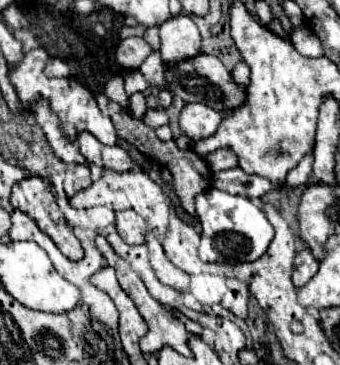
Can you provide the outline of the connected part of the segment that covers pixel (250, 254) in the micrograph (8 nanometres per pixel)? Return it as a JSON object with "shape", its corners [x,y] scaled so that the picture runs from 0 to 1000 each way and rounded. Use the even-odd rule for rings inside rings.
{"shape":[[[609,518],[574,545],[579,595],[591,605],[597,638],[591,638],[591,677],[585,699],[597,715],[615,721],[721,721],[762,710],[797,655],[803,655],[803,622],[785,605],[779,584],[762,562],[750,562],[732,540],[674,534],[650,518]]]}

